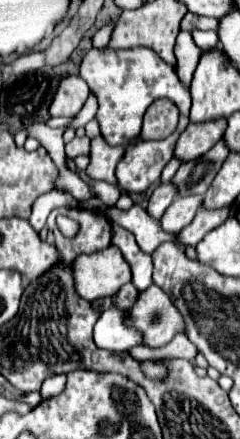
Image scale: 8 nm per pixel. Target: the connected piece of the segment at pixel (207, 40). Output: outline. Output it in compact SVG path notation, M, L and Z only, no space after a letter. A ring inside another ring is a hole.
M195 29L195 31L191 33L191 37L193 37L195 45L197 45L201 51L209 51L209 49L213 49L213 47L219 43L217 31L199 31L199 29Z

